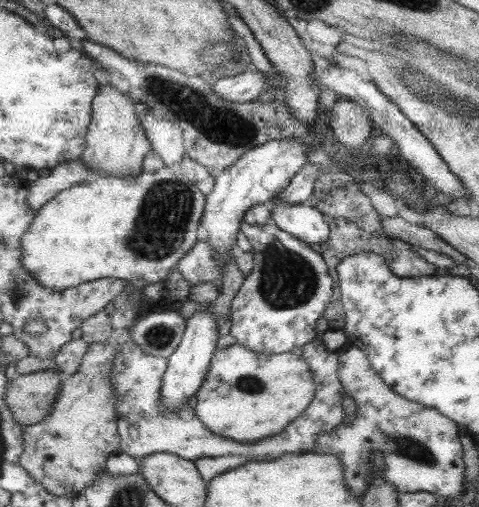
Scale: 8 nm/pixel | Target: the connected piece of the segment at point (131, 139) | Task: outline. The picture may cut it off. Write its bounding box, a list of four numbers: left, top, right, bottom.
[78,84,150,178]

